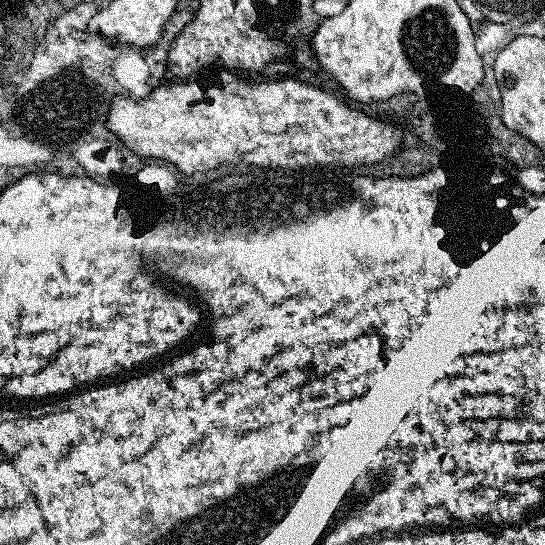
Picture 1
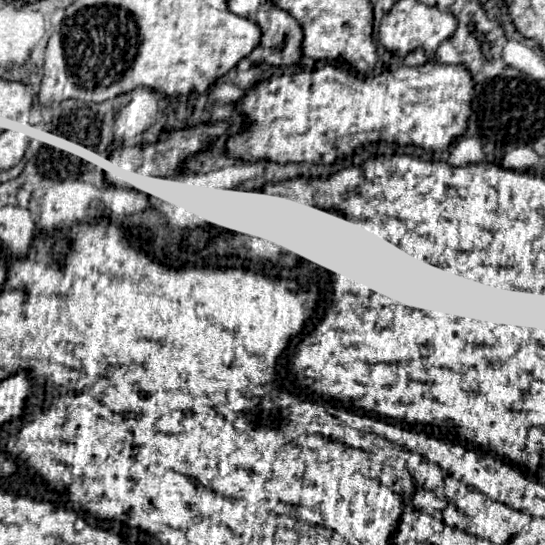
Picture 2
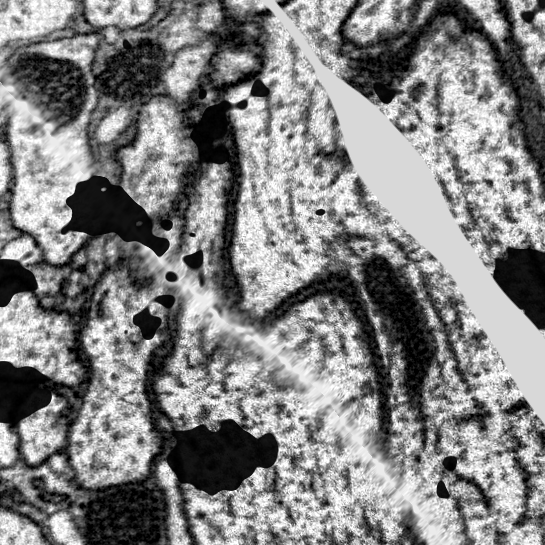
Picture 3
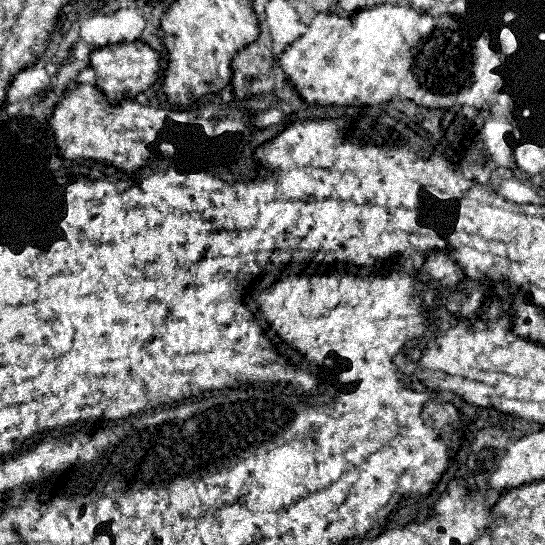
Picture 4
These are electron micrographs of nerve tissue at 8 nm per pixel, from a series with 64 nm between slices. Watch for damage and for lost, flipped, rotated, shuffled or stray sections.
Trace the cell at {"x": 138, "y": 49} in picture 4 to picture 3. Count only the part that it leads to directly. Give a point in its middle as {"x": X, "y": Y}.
{"x": 40, "y": 417}

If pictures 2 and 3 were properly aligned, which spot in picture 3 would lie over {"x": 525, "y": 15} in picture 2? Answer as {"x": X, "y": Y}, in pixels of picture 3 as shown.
{"x": 18, "y": 531}

